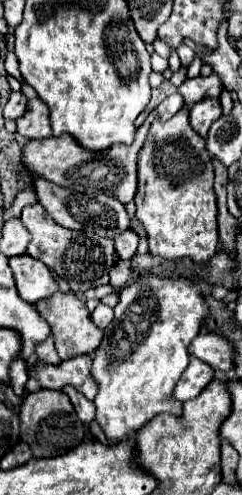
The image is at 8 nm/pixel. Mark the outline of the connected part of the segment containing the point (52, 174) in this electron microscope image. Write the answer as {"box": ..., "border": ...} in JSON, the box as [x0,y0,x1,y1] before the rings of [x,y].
{"box":[21,94,185,204],"border":[[[171,94],[167,96],[157,108],[153,108],[145,120],[145,124],[137,130],[133,144],[129,146],[111,146],[109,150],[103,150],[101,154],[93,154],[91,150],[81,150],[81,146],[77,146],[77,142],[73,142],[73,136],[63,134],[59,138],[51,136],[51,138],[41,138],[41,140],[29,140],[23,148],[21,154],[21,162],[27,170],[27,174],[31,176],[33,172],[41,174],[43,178],[65,186],[65,188],[73,188],[73,190],[85,190],[89,194],[99,194],[105,192],[111,198],[117,198],[121,204],[127,204],[135,198],[137,192],[137,154],[141,150],[141,146],[145,144],[147,132],[149,132],[149,124],[153,122],[153,118],[161,118],[161,120],[169,120],[171,116],[175,116],[181,108],[185,106],[181,94]]]}

